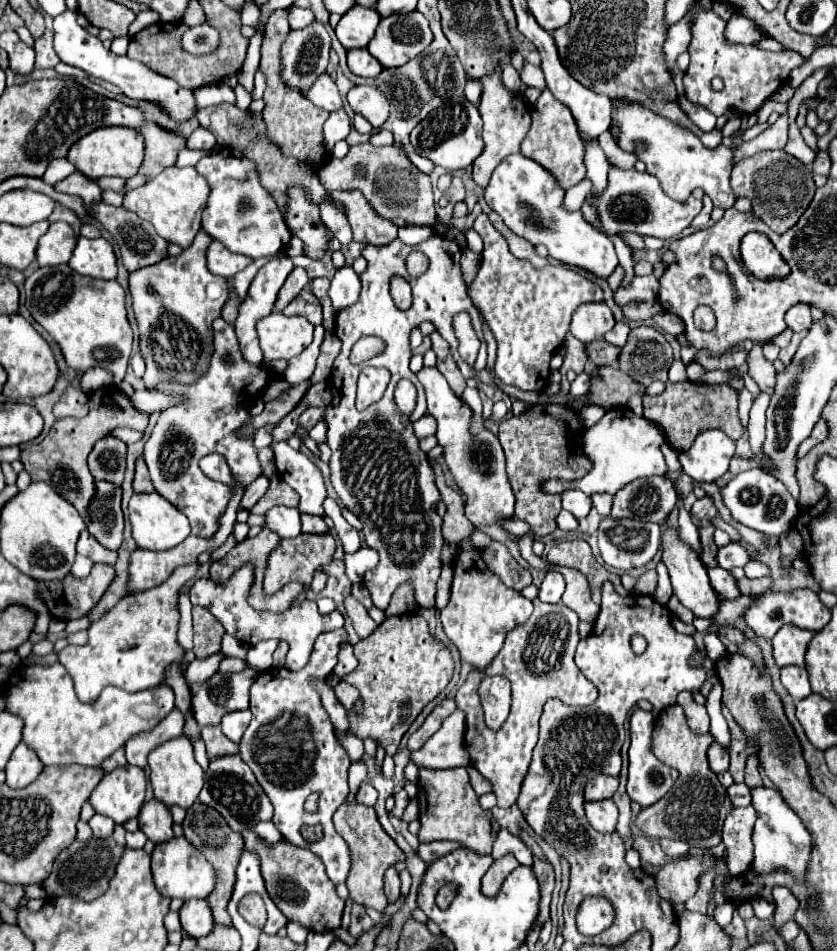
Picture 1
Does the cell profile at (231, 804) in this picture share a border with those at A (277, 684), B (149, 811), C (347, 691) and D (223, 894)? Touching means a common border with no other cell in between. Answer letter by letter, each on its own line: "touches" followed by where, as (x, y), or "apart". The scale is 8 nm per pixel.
A: touches (259, 784)
B: apart
C: apart
D: touches (221, 816)

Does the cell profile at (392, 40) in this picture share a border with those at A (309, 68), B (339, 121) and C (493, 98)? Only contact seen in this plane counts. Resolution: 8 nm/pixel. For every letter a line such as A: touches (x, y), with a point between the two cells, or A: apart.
A: apart
B: apart
C: apart

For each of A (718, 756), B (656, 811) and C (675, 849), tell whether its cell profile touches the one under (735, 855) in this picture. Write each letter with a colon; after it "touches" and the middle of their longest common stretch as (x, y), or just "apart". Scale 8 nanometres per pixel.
A: apart
B: touches (723, 824)
C: apart

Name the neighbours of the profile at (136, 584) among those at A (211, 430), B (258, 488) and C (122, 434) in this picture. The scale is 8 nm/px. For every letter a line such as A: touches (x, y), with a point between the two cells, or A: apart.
A: touches (218, 521)
B: touches (241, 498)
C: apart

